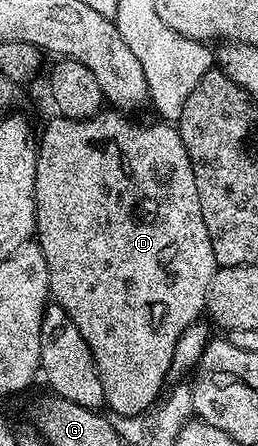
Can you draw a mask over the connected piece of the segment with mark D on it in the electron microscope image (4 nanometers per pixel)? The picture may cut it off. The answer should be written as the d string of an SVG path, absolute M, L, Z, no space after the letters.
M100 111L89 119L80 121L58 115L52 116L52 121L43 129L43 137L41 133L37 141L37 167L35 168L37 171L35 237L45 255L45 263L49 267L50 296L54 304L62 307L69 315L69 319L77 323L77 331L81 331L85 343L89 343L89 351L97 363L106 408L111 408L110 412L119 419L142 418L142 413L147 408L150 410L160 400L164 392L163 380L166 379L167 372L175 361L175 348L178 347L183 332L199 316L201 318L204 316L207 308L207 288L209 283L213 283L213 275L217 268L213 255L213 243L209 243L209 231L205 231L205 219L201 211L201 199L197 195L193 167L178 128L171 123L142 125L131 117L134 116L123 111Z

